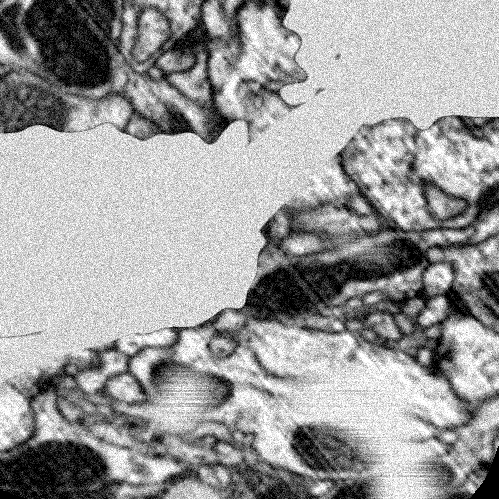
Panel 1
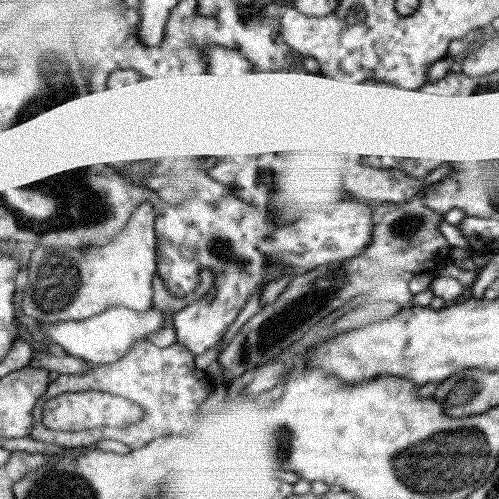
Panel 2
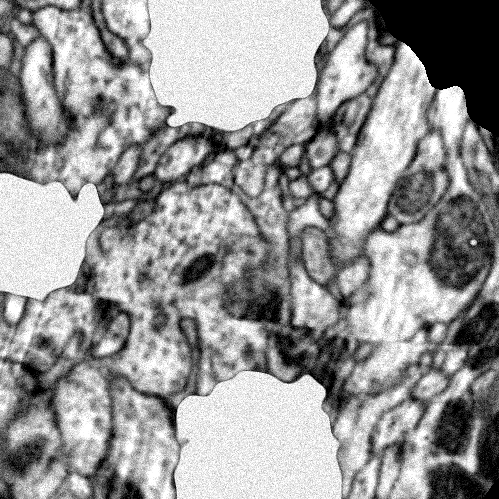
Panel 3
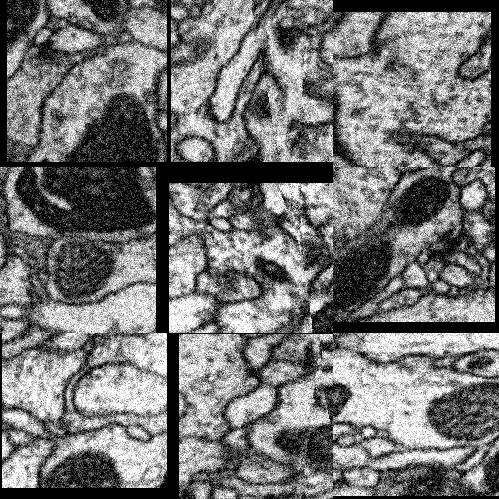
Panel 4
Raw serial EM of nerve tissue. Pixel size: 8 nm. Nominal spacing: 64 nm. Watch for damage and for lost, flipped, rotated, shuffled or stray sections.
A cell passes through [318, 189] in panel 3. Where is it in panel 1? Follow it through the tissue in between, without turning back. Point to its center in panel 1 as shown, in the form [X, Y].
[378, 322]

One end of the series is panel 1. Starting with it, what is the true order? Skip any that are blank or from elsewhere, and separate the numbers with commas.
1, 4, 2, 3

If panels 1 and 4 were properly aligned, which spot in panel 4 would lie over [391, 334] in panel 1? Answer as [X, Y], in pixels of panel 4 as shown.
[460, 277]

